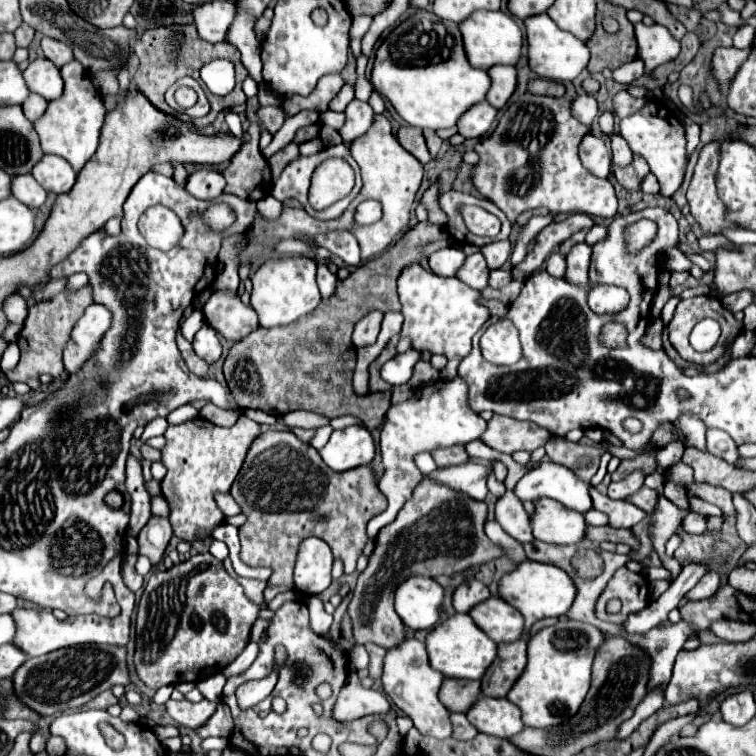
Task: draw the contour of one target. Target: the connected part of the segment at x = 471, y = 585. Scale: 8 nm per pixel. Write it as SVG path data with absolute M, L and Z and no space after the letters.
M481 580L463 582L453 592L453 606L455 606L457 612L465 612L467 614L475 604L487 600L489 596L491 596L491 592Z

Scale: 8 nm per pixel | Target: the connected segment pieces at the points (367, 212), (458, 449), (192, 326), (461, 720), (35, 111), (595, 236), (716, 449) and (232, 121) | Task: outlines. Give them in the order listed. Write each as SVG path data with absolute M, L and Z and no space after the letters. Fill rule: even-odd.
M367 200L361 202L357 207L357 214L355 214L355 222L357 224L369 224L372 220L372 213L374 213L374 222L377 222L382 217L382 206L375 200Z
M451 446L451 448L441 448L433 452L433 460L437 462L437 466L457 466L457 464L465 464L469 460L467 452L463 446Z
M195 310L195 312L181 324L181 334L191 342L193 336L195 336L195 332L201 328L203 322L205 322L205 316L203 316L199 310Z
M451 714L451 724L453 724L453 738L457 740L473 740L477 736L477 730L471 726L465 714Z
M29 94L29 98L21 104L21 108L23 108L23 114L31 122L35 122L39 116L43 116L43 112L47 108L47 100L43 96L39 96L39 94Z
M595 224L589 232L587 232L587 238L585 238L585 242L589 244L589 246L593 246L597 240L601 240L603 236L607 236L607 226L601 226L601 224Z
M707 430L707 452L727 460L729 464L737 464L741 460L737 444L723 430Z
M227 112L227 114L225 114L225 122L227 122L227 126L229 126L229 132L231 132L233 136L237 136L237 138L241 138L241 136L243 136L243 130L241 130L239 116L235 116L235 112Z

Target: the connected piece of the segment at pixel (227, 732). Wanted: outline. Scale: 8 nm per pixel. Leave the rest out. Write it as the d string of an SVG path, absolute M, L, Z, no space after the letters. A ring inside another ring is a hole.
M219 702L217 712L209 718L209 722L203 728L197 730L197 734L201 738L209 738L209 736L227 738L227 736L231 736L231 732L233 732L233 718L231 718L231 712L229 712L227 704L223 704L223 702Z

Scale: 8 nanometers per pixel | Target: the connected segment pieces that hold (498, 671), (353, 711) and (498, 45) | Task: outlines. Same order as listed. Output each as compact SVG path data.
M515 640L513 644L497 644L499 658L485 672L481 680L481 692L491 698L503 698L521 676L527 666L527 642Z
M349 674L345 686L339 692L337 704L333 708L333 720L335 722L351 722L369 714L385 714L391 710L391 704L387 702L385 694L363 688L357 674Z
M479 10L473 12L463 24L459 24L459 30L463 34L463 46L465 46L465 56L471 66L489 70L495 64L515 64L521 56L521 46L523 46L523 34L519 26L513 22L511 16L503 14L501 10L491 12L491 10Z

